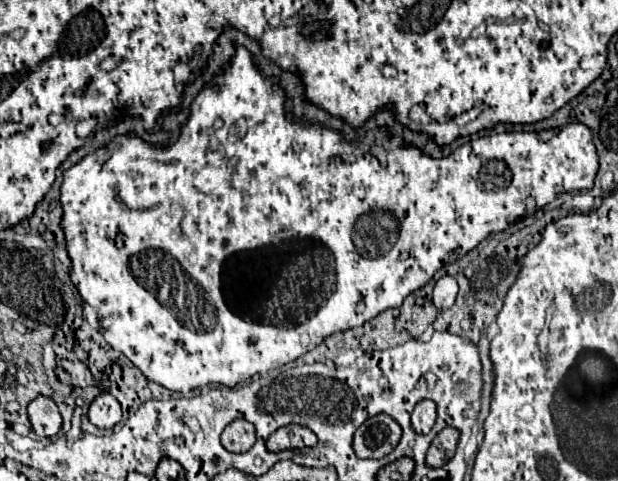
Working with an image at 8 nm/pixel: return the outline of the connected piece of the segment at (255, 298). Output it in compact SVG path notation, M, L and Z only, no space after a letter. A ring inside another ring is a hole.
M244 47L236 49L234 59L230 61L230 69L214 81L218 83L218 87L204 87L194 99L192 117L182 127L180 139L170 149L154 149L148 143L126 135L120 145L112 145L112 149L100 149L70 167L64 173L62 183L62 227L66 233L66 249L72 259L72 283L78 287L82 299L98 309L102 321L100 331L104 339L116 351L124 353L150 381L156 381L170 391L200 389L208 383L234 387L256 373L276 369L294 361L294 345L300 343L302 333L310 335L312 345L320 345L332 333L360 327L366 321L374 319L378 313L400 307L410 293L434 279L436 271L444 263L452 263L458 257L464 257L490 233L500 233L508 229L510 223L532 215L538 207L554 201L560 193L592 189L598 171L598 153L592 141L592 133L582 123L568 123L548 141L542 141L536 133L514 131L502 135L488 135L462 145L444 159L430 159L422 155L420 149L406 149L402 147L402 141L398 137L390 137L390 149L382 159L370 153L358 157L358 147L346 143L340 133L316 125L302 125L290 121L284 113L284 93L278 89L274 79L266 79L260 75L258 69L254 69L252 55ZM240 119L246 119L248 123L248 131L244 129L244 133L238 133L236 121ZM212 137L218 139L222 151L210 149ZM340 153L348 153L348 159L338 157L336 163L328 163L332 155ZM190 277L198 281L200 289L190 287Z

